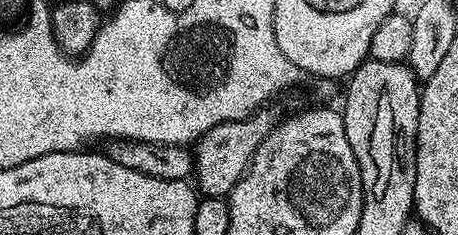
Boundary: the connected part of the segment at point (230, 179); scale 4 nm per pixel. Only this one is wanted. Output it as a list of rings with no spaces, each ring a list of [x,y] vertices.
[[[266,105],[248,119],[237,119],[215,125],[195,144],[193,154],[193,170],[196,186],[205,197],[228,197],[235,185],[245,176],[249,163],[255,157],[259,145],[271,134],[279,122],[279,115]]]

